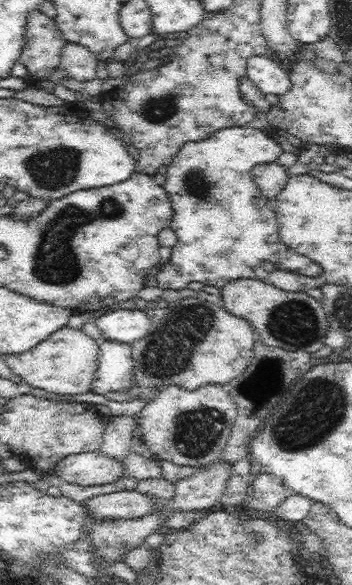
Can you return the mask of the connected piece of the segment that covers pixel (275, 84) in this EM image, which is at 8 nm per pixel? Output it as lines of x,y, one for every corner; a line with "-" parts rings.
254,55
247,61
247,76
267,95
282,95
291,88
287,72
280,67
277,60
268,56

